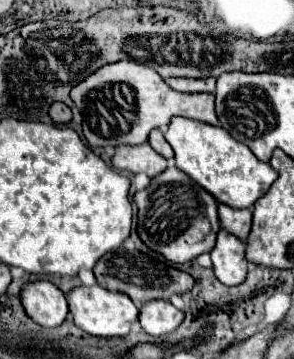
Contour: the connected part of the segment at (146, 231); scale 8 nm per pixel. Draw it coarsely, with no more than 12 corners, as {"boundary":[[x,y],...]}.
{"boundary":[[176,166],[134,194],[138,234],[178,264],[212,252],[218,202]]}

